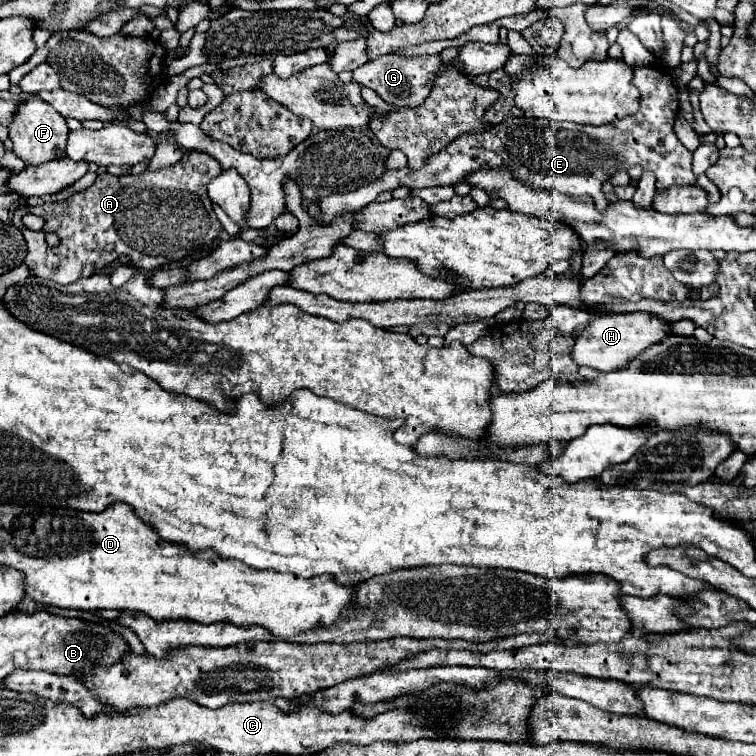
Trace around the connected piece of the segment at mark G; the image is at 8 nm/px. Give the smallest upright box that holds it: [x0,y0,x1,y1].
[353,54,439,108]

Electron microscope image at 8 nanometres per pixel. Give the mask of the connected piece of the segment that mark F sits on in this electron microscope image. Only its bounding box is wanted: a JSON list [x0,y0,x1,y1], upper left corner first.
[9,98,69,164]

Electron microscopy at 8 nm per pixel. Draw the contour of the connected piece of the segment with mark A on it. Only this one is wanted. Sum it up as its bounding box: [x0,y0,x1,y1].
[13,152,223,284]

